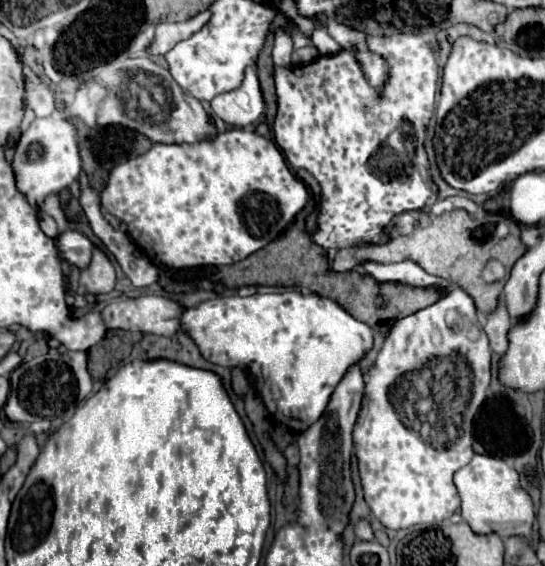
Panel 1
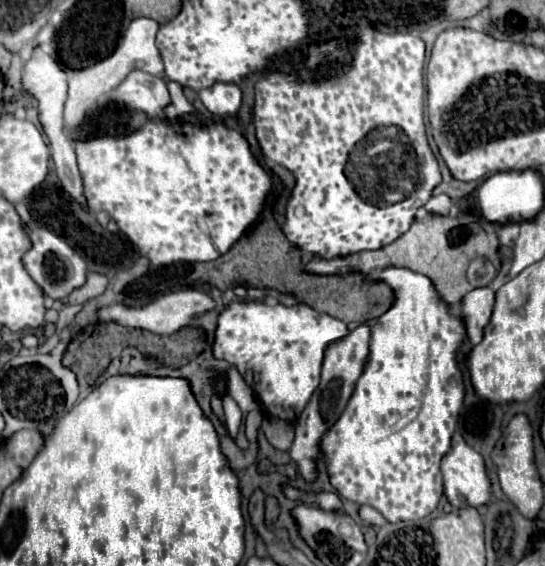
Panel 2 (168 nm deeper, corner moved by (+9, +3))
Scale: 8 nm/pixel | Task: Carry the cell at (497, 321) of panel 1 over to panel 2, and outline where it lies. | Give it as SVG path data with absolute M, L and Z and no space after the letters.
M484 286L484 288L474 288L468 292L462 302L460 302L460 318L464 322L468 340L472 344L478 344L484 334L484 324L488 324L494 308L494 290Z

